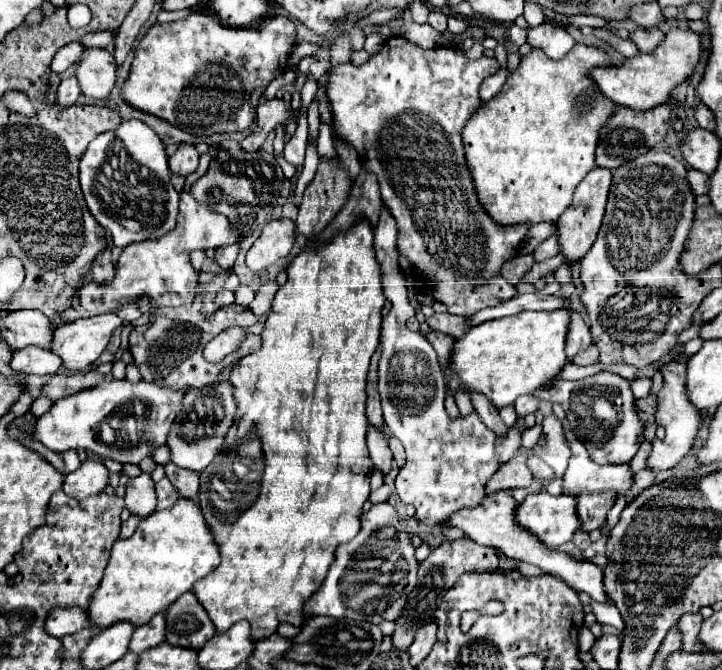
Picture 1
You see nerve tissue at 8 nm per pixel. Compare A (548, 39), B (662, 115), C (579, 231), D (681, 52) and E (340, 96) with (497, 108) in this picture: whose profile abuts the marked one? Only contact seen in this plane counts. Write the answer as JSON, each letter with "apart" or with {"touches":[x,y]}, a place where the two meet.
{"A":{"touches":[552,57]},"B":{"touches":[598,136]},"C":{"touches":[574,191]},"D":{"touches":[597,84]},"E":{"touches":[472,178]}}

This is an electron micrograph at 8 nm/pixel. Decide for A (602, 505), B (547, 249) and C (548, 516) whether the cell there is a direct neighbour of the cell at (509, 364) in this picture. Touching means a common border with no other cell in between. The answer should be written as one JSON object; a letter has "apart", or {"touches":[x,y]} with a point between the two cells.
{"A":"apart","B":"apart","C":"apart"}

